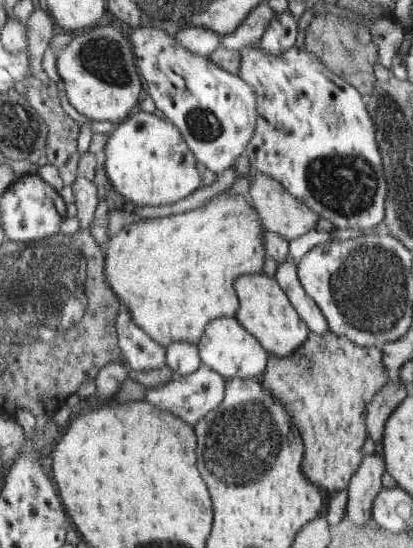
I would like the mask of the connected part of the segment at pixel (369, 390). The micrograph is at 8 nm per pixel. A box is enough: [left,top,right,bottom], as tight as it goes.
[261,331,391,492]

